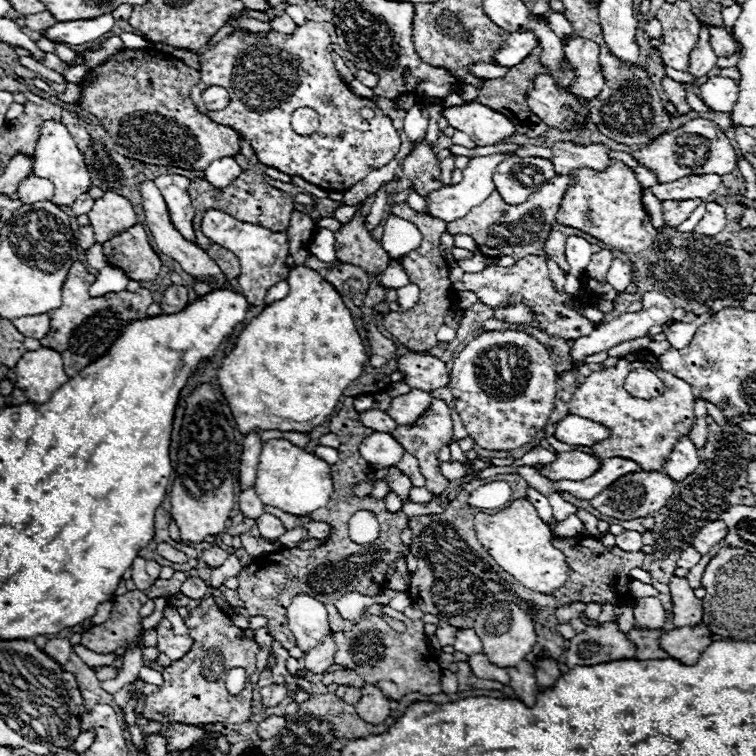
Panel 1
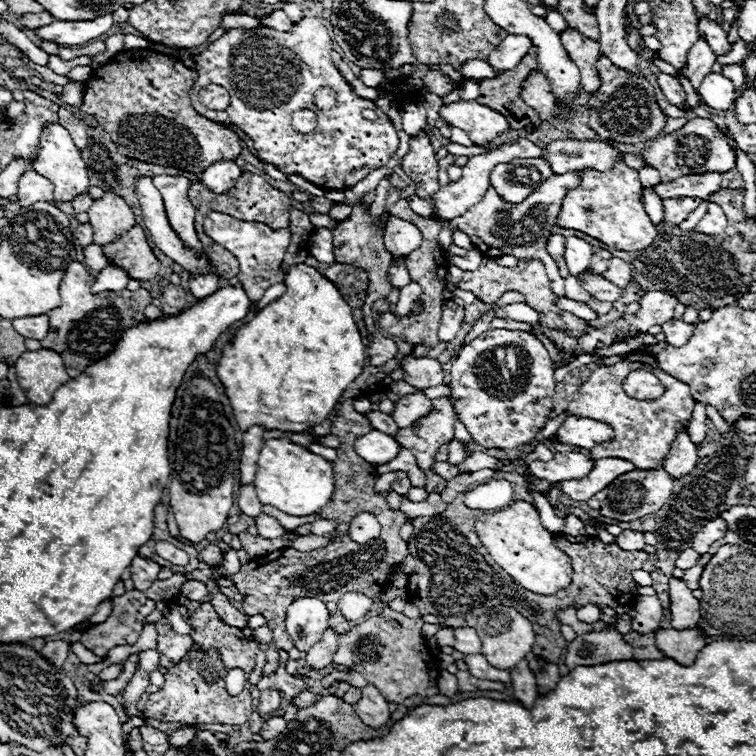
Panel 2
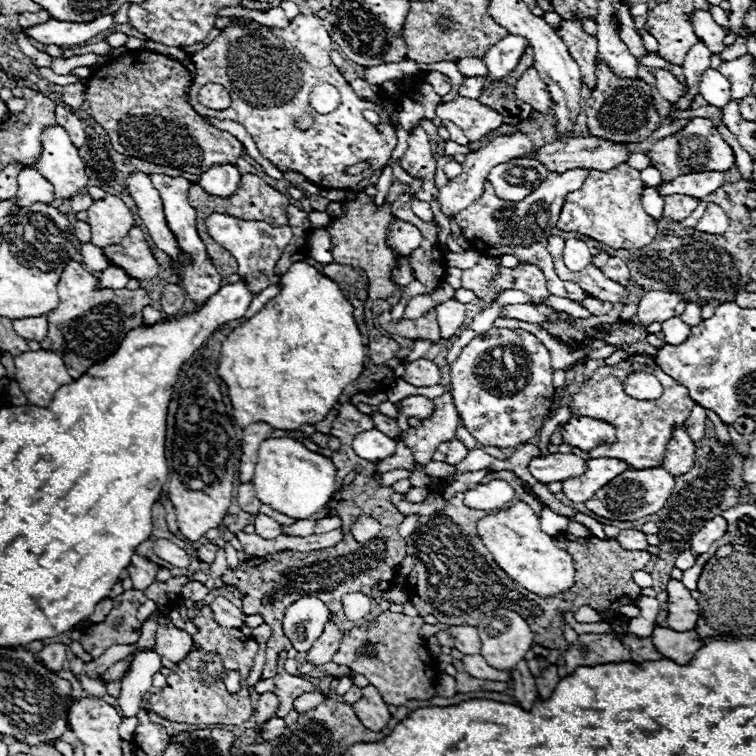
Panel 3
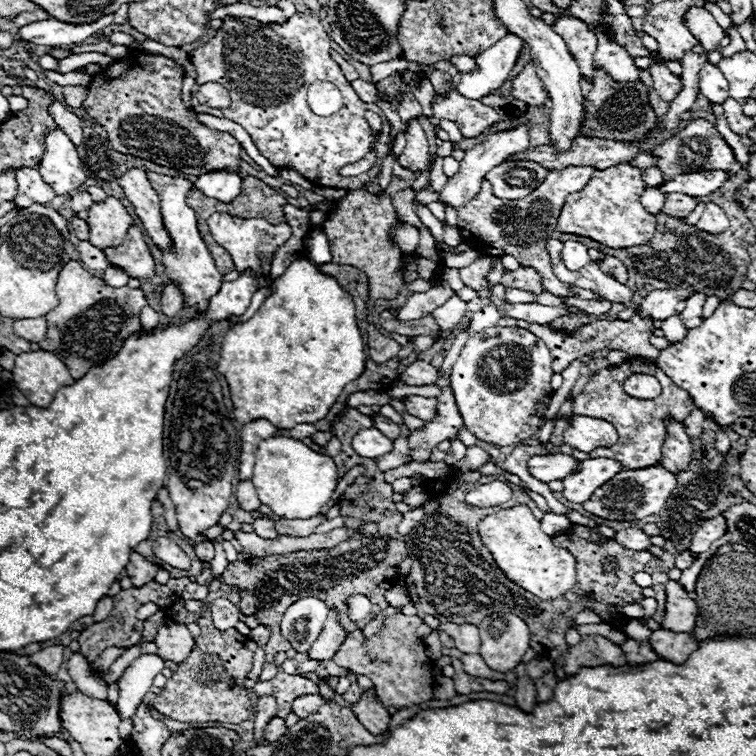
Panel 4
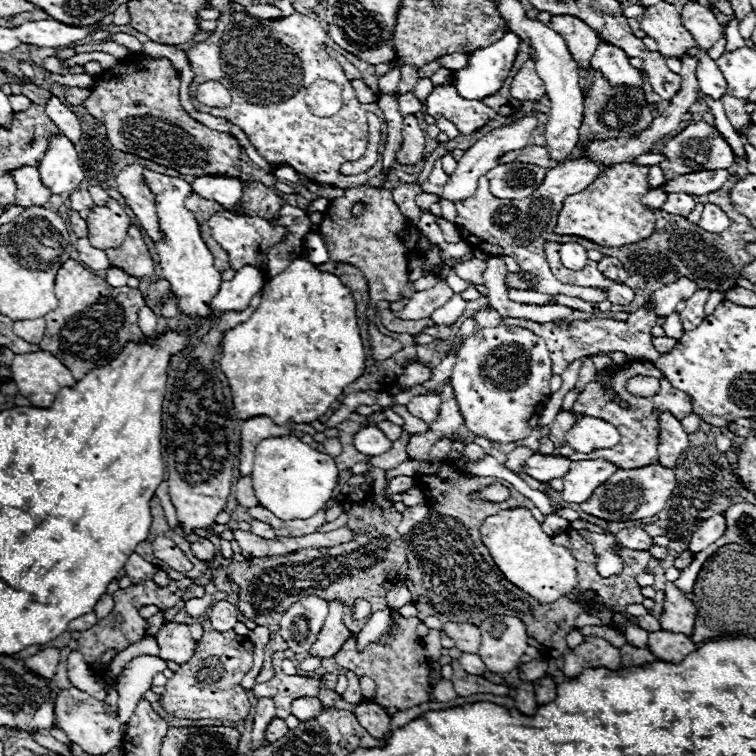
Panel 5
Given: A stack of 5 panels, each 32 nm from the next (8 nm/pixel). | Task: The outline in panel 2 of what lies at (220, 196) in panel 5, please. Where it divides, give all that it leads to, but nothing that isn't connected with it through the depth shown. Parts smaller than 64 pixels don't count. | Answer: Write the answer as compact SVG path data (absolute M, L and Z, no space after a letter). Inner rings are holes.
M222 160L222 162L214 162L212 166L208 166L202 174L202 182L206 182L206 186L210 186L210 190L218 190L218 192L226 192L230 186L234 186L234 182L240 178L242 170L238 168L238 164L234 160Z

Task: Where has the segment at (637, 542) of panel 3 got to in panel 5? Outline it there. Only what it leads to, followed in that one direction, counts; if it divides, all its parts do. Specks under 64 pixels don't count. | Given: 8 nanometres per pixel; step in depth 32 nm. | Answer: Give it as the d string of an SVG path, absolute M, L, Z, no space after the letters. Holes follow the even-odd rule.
M634 526L634 528L624 528L616 534L616 542L622 548L630 548L630 550L648 550L652 546L652 536L648 536L642 528Z

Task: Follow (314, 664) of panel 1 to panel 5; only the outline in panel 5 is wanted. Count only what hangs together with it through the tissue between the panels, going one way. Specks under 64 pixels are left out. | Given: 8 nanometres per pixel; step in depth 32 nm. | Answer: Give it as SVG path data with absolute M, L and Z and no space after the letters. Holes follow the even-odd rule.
M332 602L330 614L318 634L318 640L310 648L310 656L330 658L332 654L336 654L342 648L342 642L346 642L346 638L350 638L350 630L346 630L346 626L342 624L342 616L344 616L342 604Z

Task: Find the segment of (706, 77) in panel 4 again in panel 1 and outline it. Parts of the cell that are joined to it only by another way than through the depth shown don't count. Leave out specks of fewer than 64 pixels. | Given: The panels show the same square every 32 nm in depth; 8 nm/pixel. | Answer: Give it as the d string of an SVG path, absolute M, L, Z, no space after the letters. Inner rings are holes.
M714 76L700 88L700 92L702 92L704 104L708 104L712 110L716 110L716 112L732 112L736 100L738 100L740 88L730 78Z

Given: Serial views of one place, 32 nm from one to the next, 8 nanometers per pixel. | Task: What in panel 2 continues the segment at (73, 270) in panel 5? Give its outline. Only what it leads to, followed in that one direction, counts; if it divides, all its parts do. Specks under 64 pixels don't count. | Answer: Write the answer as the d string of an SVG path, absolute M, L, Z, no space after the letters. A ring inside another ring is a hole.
M72 262L66 270L66 278L62 280L62 306L50 310L50 330L42 342L42 348L66 348L60 352L68 376L80 376L84 368L98 362L106 354L112 352L118 338L122 338L124 330L130 324L144 320L144 308L152 302L148 290L140 288L136 292L122 290L110 294L90 294L90 286L94 284L94 276L84 268L82 262Z

